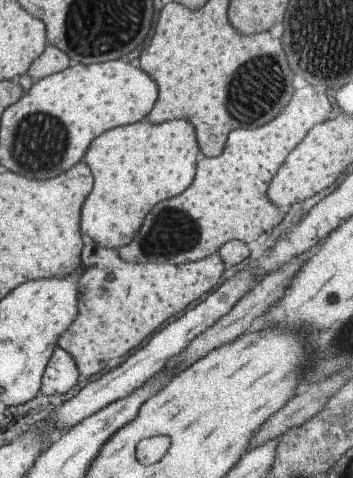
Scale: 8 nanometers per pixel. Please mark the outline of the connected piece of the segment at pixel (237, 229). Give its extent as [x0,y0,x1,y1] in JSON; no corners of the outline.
[116,86,331,266]

